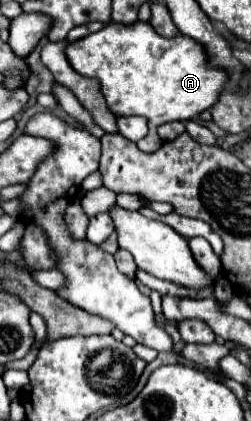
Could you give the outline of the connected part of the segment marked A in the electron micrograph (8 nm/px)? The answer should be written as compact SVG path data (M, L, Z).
M136 21L132 25L108 23L108 25L104 25L102 31L92 33L92 35L76 41L76 43L68 43L66 55L68 55L70 65L78 73L84 73L86 77L100 79L108 109L116 117L120 117L120 115L142 115L148 119L149 132L136 143L137 147L146 153L154 152L162 145L162 140L157 134L158 125L168 123L168 121L186 121L186 119L200 115L202 111L210 109L218 101L220 91L224 89L224 83L230 79L228 71L216 69L208 63L208 53L200 41L186 37L182 33L166 39L166 37L158 35L150 23L144 23L144 21Z

